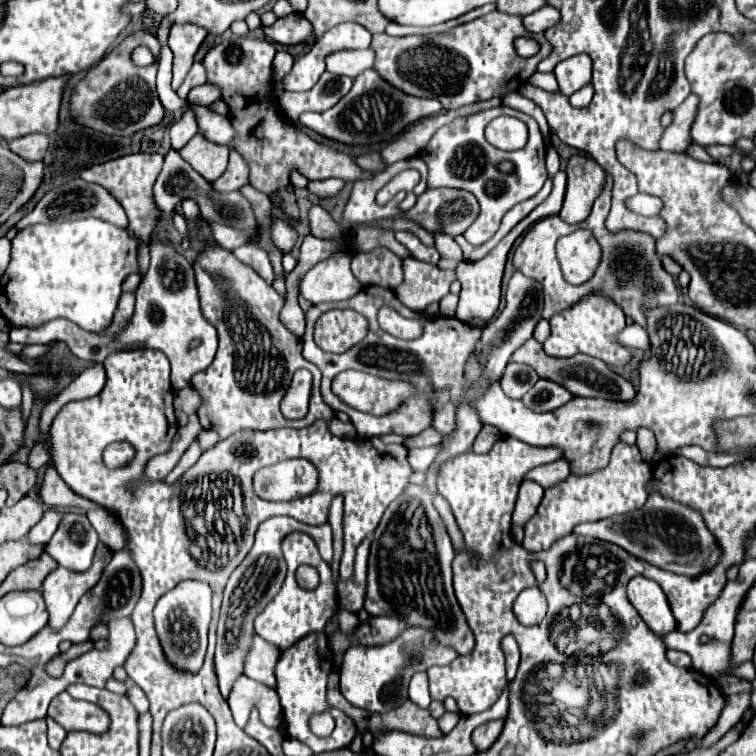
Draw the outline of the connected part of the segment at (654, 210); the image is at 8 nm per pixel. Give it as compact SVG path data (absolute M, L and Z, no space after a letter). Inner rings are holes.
M637 193L631 199L627 199L625 205L633 213L639 213L639 215L659 215L659 211L661 211L661 201L657 197L649 197L643 193Z

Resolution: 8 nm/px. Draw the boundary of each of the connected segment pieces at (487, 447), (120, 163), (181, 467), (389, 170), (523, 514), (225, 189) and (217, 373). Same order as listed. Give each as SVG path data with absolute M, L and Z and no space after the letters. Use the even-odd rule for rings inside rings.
M483 425L473 443L473 451L477 454L488 453L501 436L502 434L497 428L491 425Z
M135 153L135 155L125 155L125 157L119 157L119 159L101 163L101 165L93 165L93 167L85 169L81 173L81 177L87 183L103 185L123 205L123 209L129 217L127 231L133 237L137 237L139 241L147 241L155 229L155 223L159 221L159 215L161 215L161 209L157 207L157 203L153 199L153 185L161 171L161 165L163 165L163 157L159 153L153 153L153 155Z
M193 441L193 443L189 445L187 453L179 459L177 467L167 475L167 479L165 479L167 485L173 485L173 483L175 483L175 481L177 481L177 479L179 479L179 477L181 477L181 475L183 475L183 473L185 473L197 459L199 459L199 457L201 457L201 447L197 445L197 441Z
M413 157L407 161L393 163L385 169L386 171L373 175L369 181L355 181L349 203L343 213L345 221L349 221L349 223L371 222L401 215L398 204L405 199L407 195L405 191L400 191L385 205L379 205L375 203L375 200L377 192L393 178L393 175L397 175L403 169L417 169L421 173L421 181L413 189L415 195L421 195L427 189L427 167L425 167L423 159Z
M525 479L521 483L519 499L517 499L517 505L515 505L515 511L513 511L513 525L523 527L531 519L535 509L539 507L541 499L543 499L543 487L537 485L535 481Z
M231 150L229 161L225 173L211 183L211 187L219 193L229 193L229 191L239 190L239 187L249 183L249 167L237 151Z
M207 241L193 263L201 315L213 323L219 333L219 349L213 363L191 377L191 387L201 397L199 421L203 429L215 429L221 437L229 437L241 429L267 431L277 427L309 427L315 419L333 419L333 411L325 405L319 385L321 371L303 355L301 337L287 331L279 321L283 307L281 295L265 283L251 267L241 263L231 251L221 249L215 241ZM297 369L309 369L313 375L311 405L303 419L289 421L281 415L279 403Z

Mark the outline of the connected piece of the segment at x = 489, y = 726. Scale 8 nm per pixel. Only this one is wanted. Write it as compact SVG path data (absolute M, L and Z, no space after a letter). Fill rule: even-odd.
M495 719L495 721L479 725L471 735L471 741L473 741L477 753L487 751L495 743L495 739L501 735L501 729L503 729L503 719Z

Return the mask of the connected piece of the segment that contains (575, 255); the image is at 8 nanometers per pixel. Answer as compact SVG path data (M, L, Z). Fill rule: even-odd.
M579 229L557 241L557 257L563 277L569 283L579 285L593 277L601 261L601 247L591 231Z

